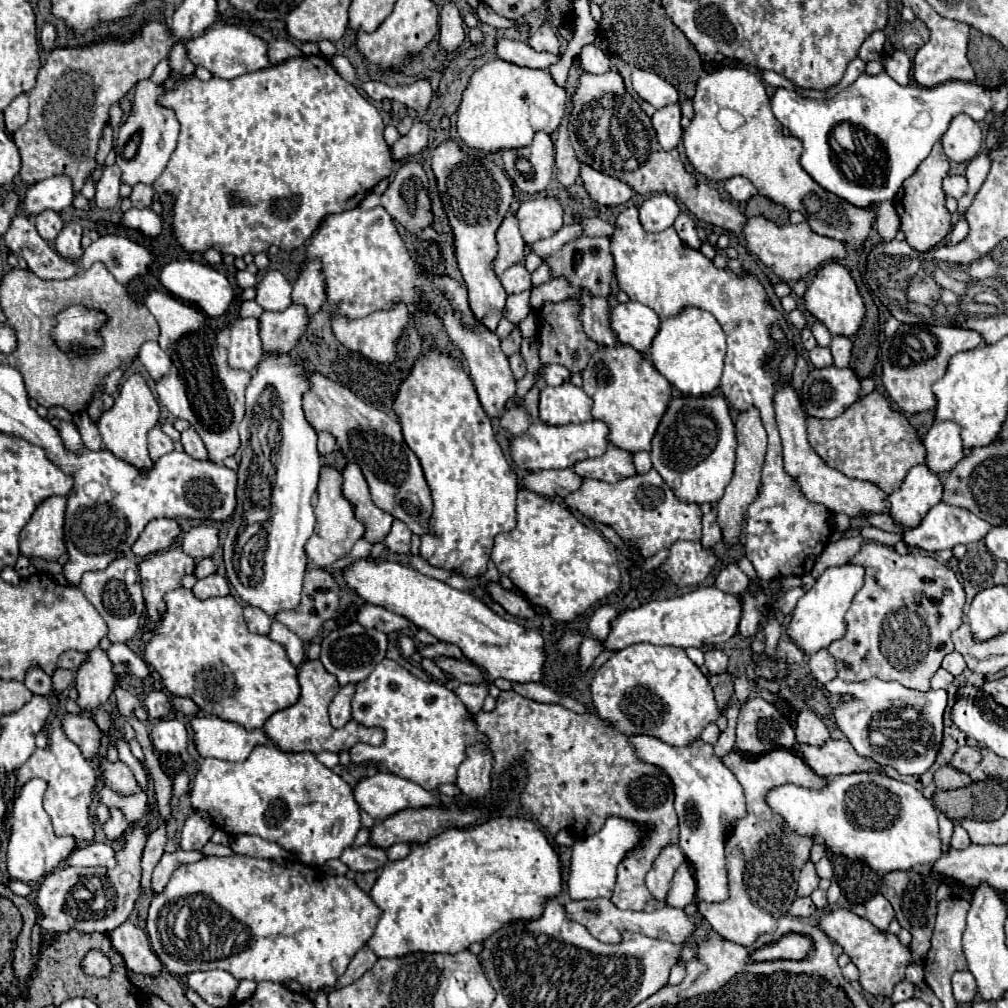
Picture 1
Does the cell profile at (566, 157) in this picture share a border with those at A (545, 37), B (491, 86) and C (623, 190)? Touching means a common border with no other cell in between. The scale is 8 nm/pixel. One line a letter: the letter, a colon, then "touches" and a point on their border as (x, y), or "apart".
A: apart
B: touches (561, 122)
C: touches (578, 169)

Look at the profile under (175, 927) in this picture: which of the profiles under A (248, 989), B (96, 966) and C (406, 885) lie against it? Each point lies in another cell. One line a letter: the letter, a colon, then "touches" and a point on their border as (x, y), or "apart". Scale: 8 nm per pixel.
A: touches (249, 979)
B: apart
C: touches (375, 920)

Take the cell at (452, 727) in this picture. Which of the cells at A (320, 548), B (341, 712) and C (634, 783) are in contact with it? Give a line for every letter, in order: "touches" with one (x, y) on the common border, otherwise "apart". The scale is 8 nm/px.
A: apart
B: touches (350, 702)
C: touches (481, 730)

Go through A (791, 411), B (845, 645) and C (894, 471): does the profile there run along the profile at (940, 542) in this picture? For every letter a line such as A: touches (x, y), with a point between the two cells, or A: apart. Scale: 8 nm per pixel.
A: touches (872, 513)
B: touches (925, 551)
C: apart

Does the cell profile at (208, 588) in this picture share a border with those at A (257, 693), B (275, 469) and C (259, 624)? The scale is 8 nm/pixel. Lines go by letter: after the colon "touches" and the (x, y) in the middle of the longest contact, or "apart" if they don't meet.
A: touches (210, 597)
B: touches (229, 583)
C: apart

